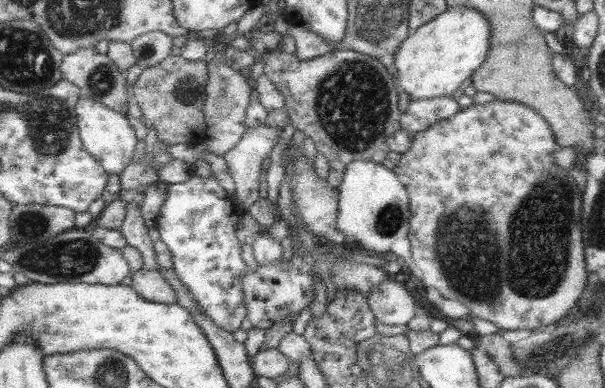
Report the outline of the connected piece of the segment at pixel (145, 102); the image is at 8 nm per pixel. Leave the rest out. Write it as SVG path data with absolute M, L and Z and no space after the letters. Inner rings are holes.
M169 55L157 66L143 69L131 89L147 124L157 132L157 138L168 144L203 143L208 134L205 116L208 63L190 61L183 55Z

